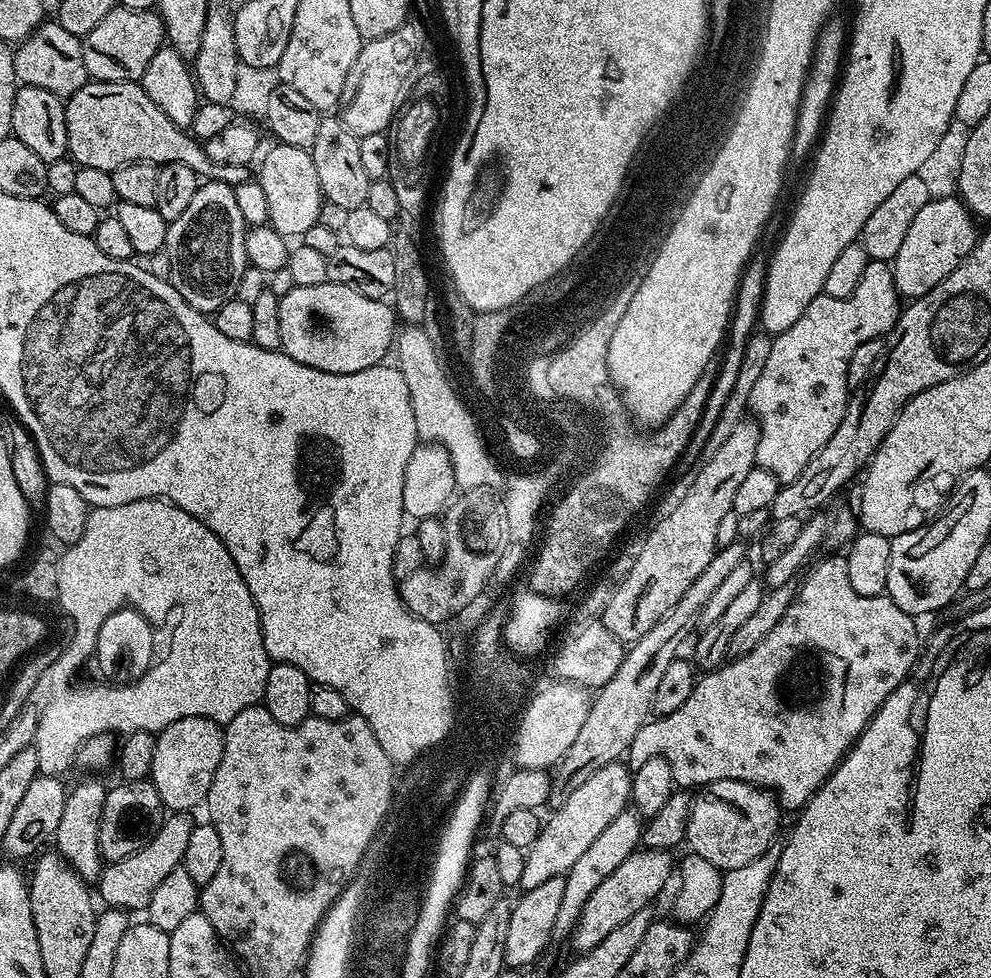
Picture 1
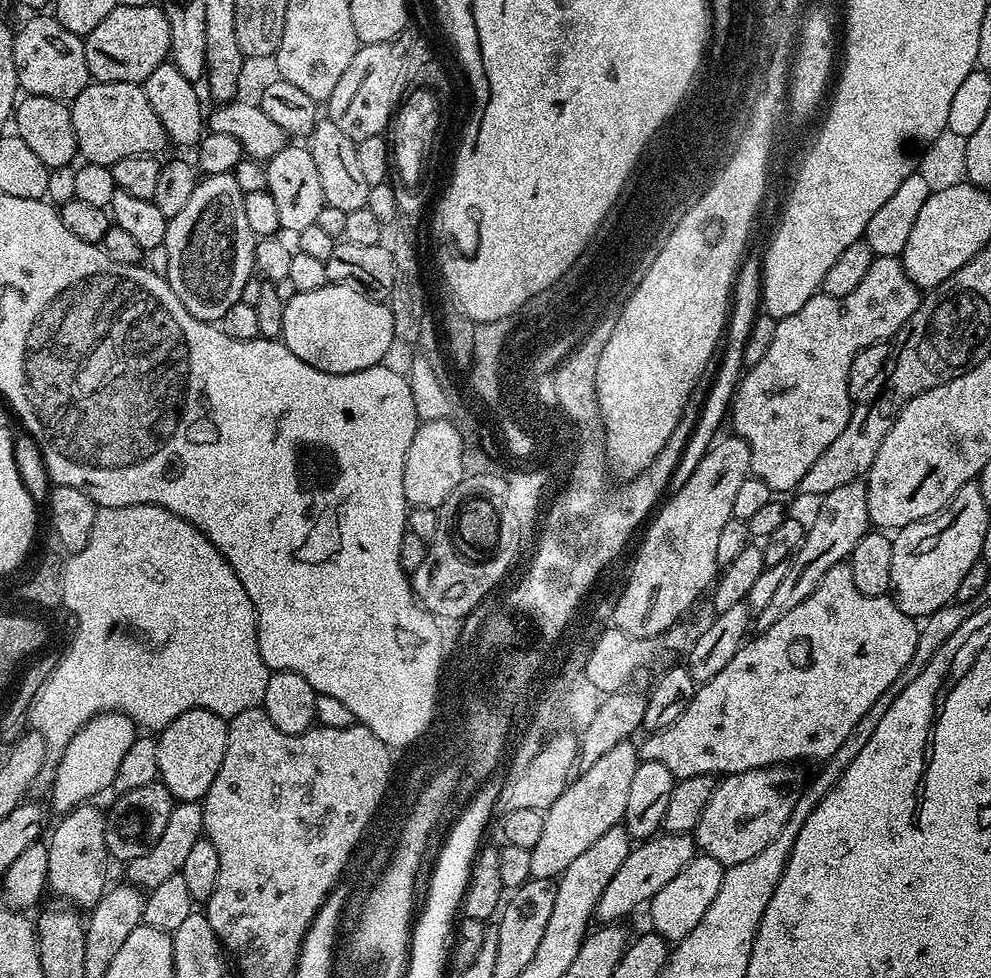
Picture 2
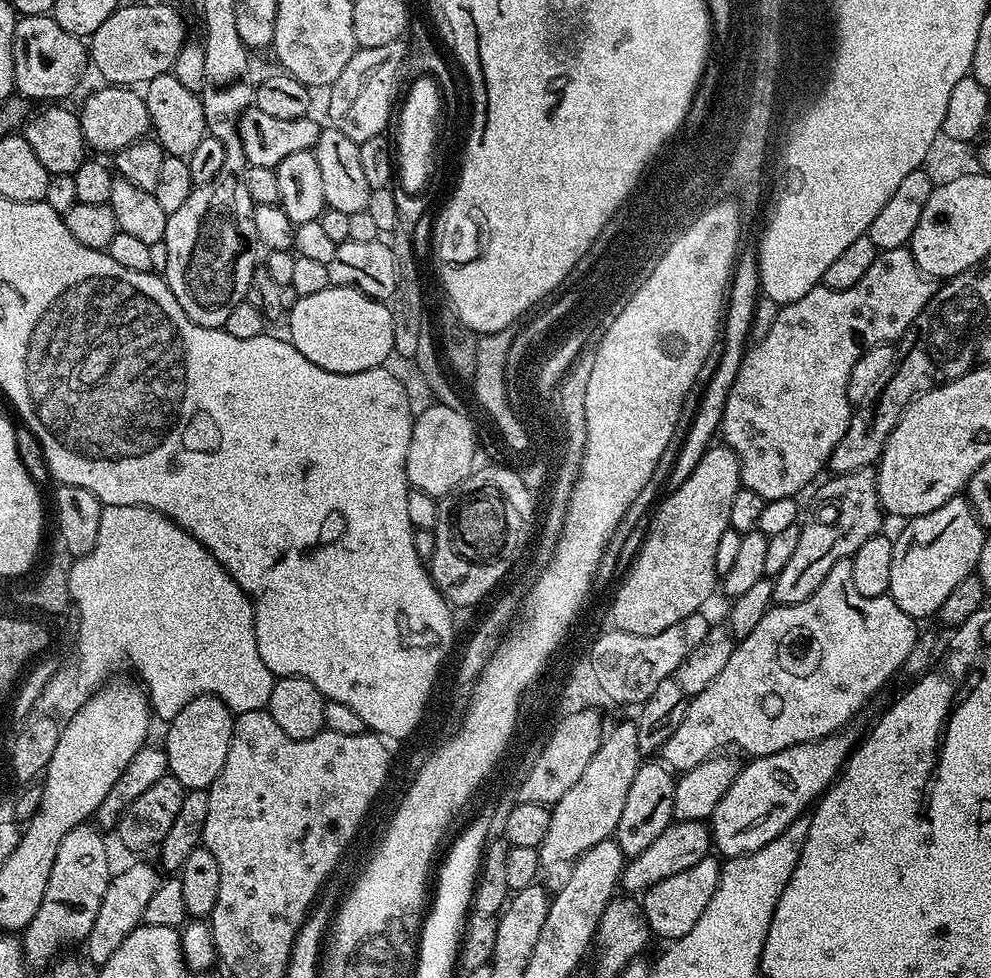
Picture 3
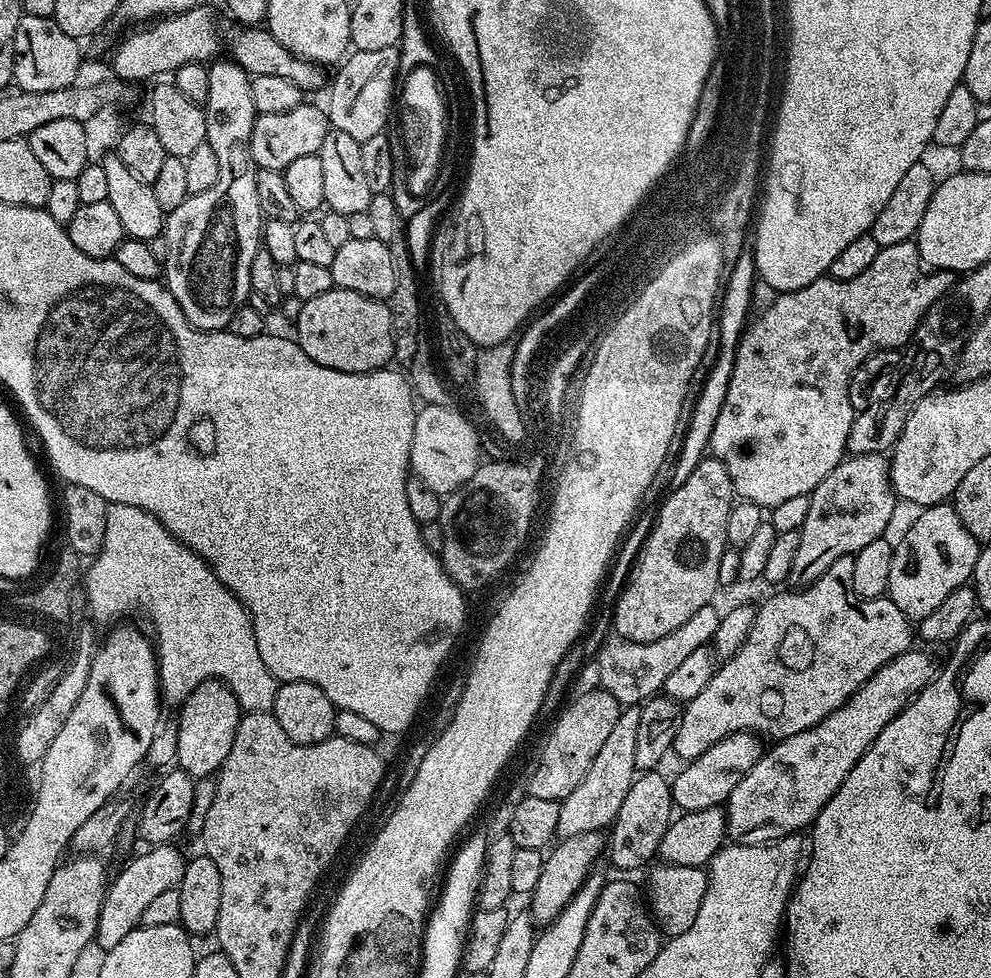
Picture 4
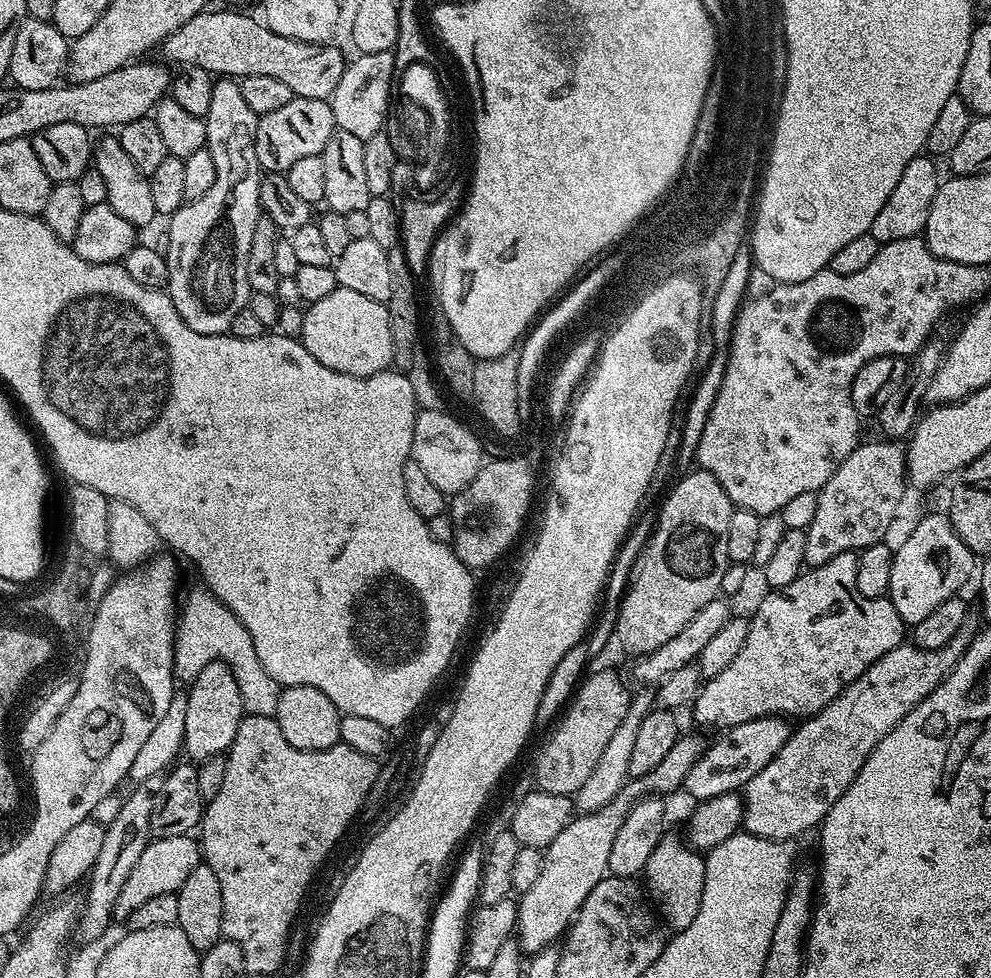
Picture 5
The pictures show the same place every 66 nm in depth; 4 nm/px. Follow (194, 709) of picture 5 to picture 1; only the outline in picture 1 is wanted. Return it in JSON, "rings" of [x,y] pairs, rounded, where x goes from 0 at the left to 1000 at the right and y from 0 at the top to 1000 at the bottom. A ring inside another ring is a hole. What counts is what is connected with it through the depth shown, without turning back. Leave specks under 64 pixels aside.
{"rings":[[[180,734],[180,738],[172,738],[172,742],[160,748],[151,797],[171,831],[193,831],[194,826],[201,822],[203,825],[209,819],[216,787],[220,787],[220,779],[224,779],[225,766],[225,743],[212,734]]]}

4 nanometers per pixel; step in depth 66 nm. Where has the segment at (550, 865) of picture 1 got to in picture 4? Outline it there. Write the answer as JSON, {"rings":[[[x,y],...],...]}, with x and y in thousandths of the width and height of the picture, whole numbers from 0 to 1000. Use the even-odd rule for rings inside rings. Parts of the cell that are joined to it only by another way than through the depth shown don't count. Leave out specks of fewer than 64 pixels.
{"rings":[[[633,721],[620,738],[620,746],[612,755],[612,763],[603,767],[603,775],[599,775],[599,783],[591,787],[591,796],[575,808],[575,812],[568,818],[563,828],[562,856],[582,855],[592,851],[603,851],[613,848],[632,817],[639,798],[644,792],[640,779],[640,758],[644,751],[644,739],[647,733],[643,721]]]}

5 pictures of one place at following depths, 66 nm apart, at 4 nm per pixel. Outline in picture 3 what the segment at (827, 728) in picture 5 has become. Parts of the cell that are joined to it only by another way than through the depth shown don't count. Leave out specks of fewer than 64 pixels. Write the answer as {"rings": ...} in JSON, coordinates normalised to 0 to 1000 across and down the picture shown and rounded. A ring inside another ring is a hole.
{"rings":[[[849,746],[828,757],[785,767],[785,771],[756,776],[755,781],[752,780],[748,784],[745,796],[741,796],[741,804],[733,808],[729,820],[725,820],[720,832],[716,835],[716,850],[721,870],[724,872],[727,870],[728,876],[731,877],[751,875],[755,871],[781,861],[785,853],[789,853],[801,839],[808,837],[840,805],[844,794],[856,780],[862,768],[862,757],[860,761],[856,751],[855,747]]]}

